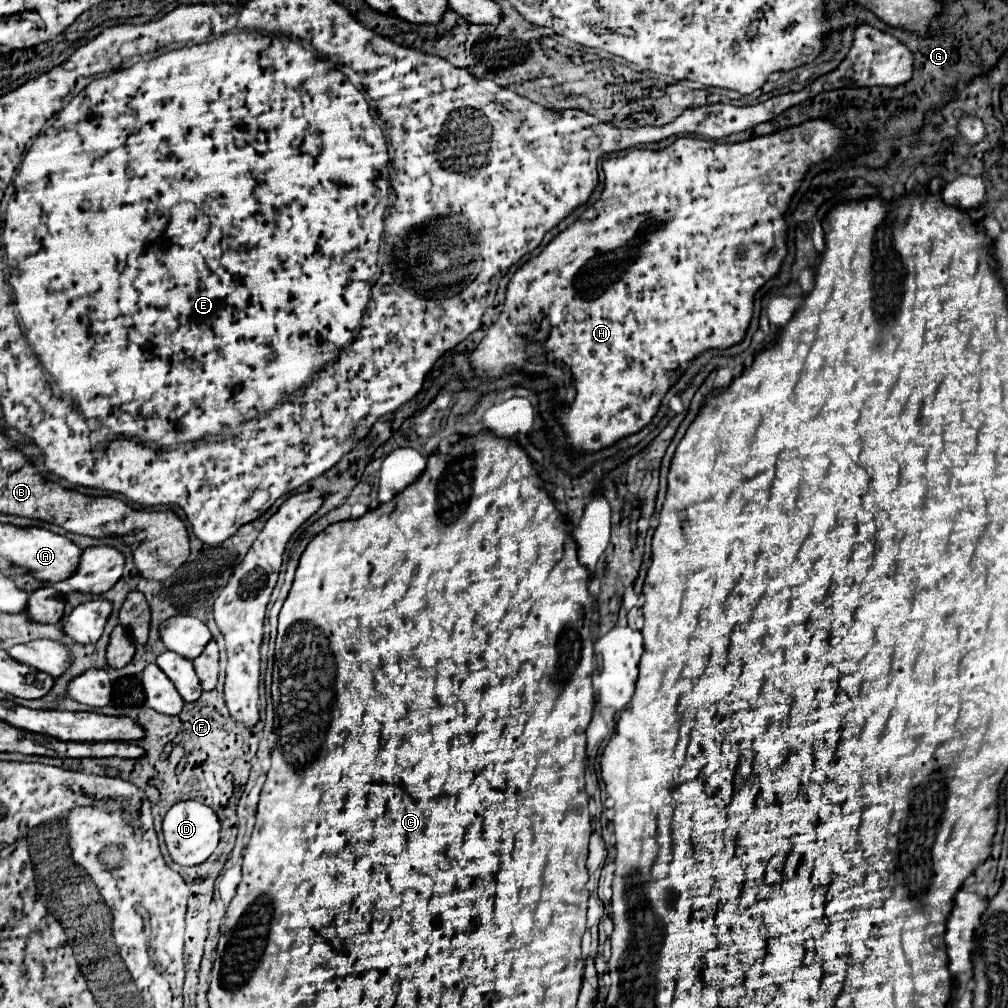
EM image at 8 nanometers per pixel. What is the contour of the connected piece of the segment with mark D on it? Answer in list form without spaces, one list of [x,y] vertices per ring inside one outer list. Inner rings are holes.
[[[183,800],[173,804],[163,818],[163,838],[165,838],[167,850],[171,858],[181,866],[195,866],[205,862],[217,848],[219,830],[221,830],[221,824],[217,820],[217,814],[209,806],[197,800]]]

